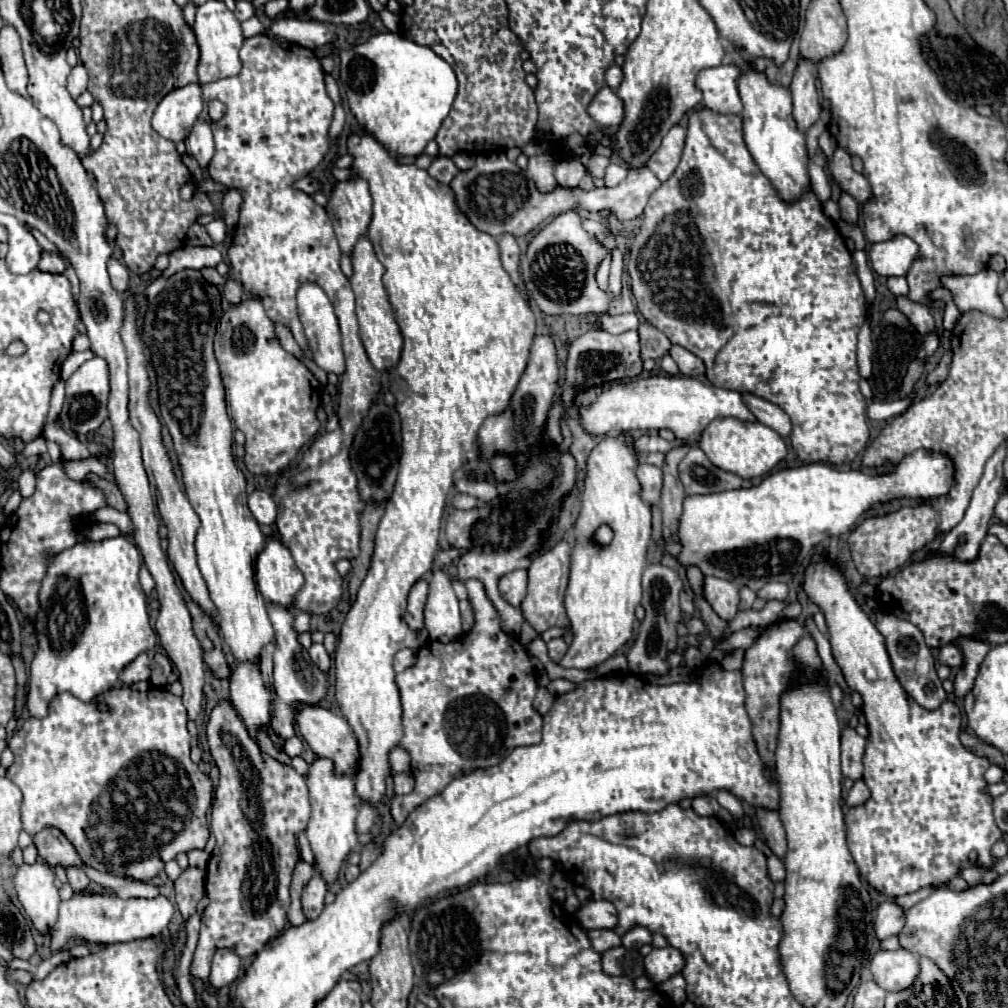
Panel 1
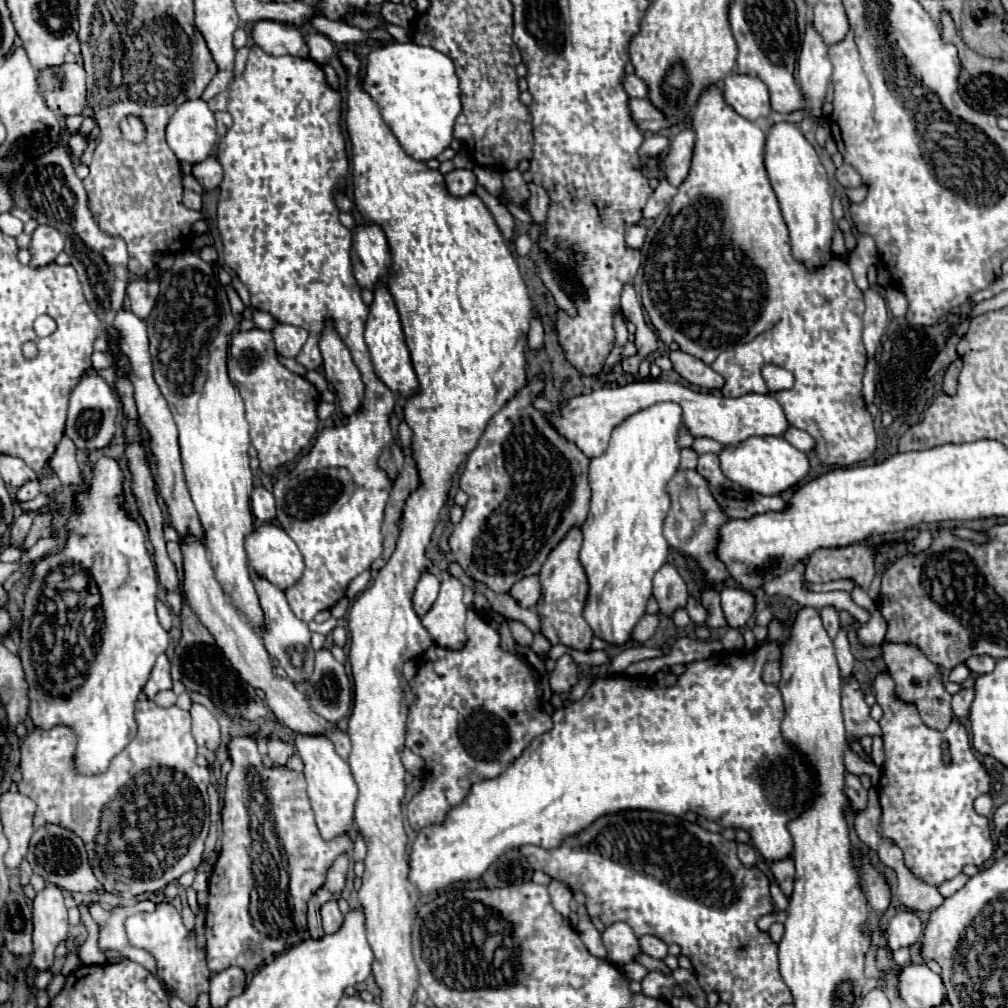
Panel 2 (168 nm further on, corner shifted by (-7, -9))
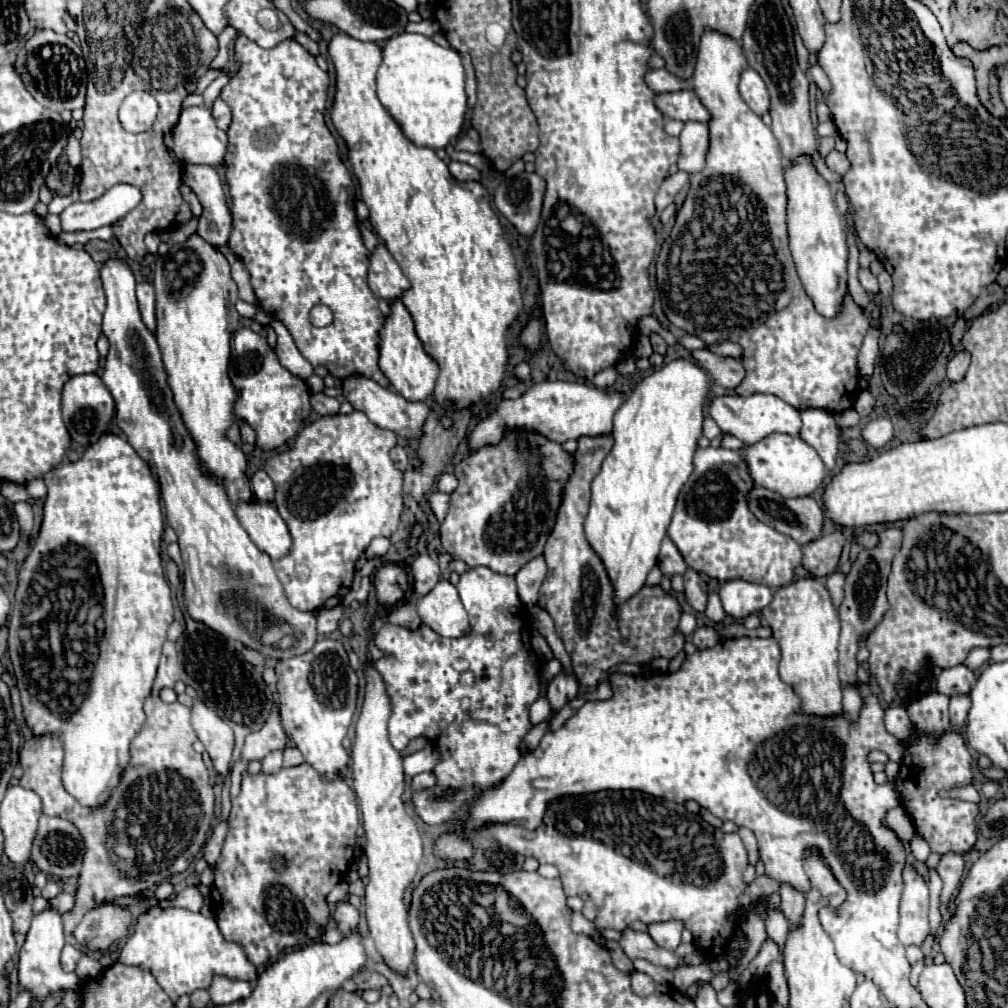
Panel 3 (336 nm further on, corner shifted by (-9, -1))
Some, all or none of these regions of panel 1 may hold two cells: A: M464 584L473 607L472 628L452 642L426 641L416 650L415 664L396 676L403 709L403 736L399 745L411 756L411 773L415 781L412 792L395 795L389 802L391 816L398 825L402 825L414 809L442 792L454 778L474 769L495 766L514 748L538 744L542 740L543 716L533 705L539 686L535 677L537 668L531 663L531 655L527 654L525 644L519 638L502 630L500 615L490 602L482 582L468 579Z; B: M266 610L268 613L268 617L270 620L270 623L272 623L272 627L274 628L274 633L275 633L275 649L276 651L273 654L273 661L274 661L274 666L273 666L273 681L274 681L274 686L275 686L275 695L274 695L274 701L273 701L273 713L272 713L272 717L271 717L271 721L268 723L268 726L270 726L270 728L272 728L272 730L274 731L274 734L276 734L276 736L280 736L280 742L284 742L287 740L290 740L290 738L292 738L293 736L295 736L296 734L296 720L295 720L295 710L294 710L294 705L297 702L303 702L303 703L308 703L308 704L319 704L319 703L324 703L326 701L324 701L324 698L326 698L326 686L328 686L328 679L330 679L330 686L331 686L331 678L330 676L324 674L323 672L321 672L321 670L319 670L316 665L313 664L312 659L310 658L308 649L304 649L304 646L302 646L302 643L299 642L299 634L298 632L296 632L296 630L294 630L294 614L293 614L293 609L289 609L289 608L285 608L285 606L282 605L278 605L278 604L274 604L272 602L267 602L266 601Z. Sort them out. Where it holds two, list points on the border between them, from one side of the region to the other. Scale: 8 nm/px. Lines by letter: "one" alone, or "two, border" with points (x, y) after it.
A: one
B: one

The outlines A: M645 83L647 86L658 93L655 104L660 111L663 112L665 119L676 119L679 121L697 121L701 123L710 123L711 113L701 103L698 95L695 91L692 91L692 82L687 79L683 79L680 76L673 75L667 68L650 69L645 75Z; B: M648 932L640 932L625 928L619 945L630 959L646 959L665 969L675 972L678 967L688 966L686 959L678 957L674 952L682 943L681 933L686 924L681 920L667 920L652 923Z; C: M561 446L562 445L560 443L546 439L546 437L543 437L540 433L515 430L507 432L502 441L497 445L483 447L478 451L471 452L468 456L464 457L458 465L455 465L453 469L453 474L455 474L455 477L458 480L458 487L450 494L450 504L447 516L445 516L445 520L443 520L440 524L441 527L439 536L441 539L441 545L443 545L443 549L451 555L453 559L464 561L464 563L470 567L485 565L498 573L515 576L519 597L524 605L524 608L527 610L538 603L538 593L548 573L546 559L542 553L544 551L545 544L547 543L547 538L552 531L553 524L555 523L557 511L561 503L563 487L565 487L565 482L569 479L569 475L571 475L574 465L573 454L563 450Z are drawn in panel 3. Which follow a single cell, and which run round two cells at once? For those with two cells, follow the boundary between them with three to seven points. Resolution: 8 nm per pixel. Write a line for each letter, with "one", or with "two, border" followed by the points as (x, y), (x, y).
A: two, border (690, 88), (660, 92), (658, 94)
B: two, border (648, 932), (658, 944), (673, 952)
C: two, border (541, 554), (534, 556), (524, 563), (514, 575)

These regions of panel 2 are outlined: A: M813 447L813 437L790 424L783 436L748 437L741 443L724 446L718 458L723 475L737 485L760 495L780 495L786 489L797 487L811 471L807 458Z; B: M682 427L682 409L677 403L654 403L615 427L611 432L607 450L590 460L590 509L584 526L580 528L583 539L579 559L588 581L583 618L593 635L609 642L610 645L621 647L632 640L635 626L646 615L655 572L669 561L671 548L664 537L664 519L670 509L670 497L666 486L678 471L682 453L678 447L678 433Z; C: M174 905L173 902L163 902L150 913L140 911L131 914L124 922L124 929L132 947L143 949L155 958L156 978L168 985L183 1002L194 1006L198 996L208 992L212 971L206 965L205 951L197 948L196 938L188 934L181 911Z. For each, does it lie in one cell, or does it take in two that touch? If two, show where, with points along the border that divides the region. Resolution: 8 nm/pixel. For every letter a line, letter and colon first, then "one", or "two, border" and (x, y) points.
A: two, border (781, 436), (795, 446), (808, 454)
B: one
C: one

